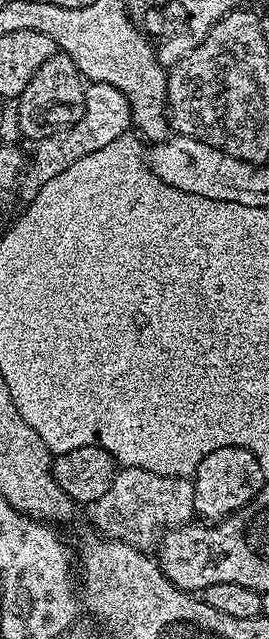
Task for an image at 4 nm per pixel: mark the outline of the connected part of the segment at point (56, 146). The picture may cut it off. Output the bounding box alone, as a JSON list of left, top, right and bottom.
[22,83,131,187]

